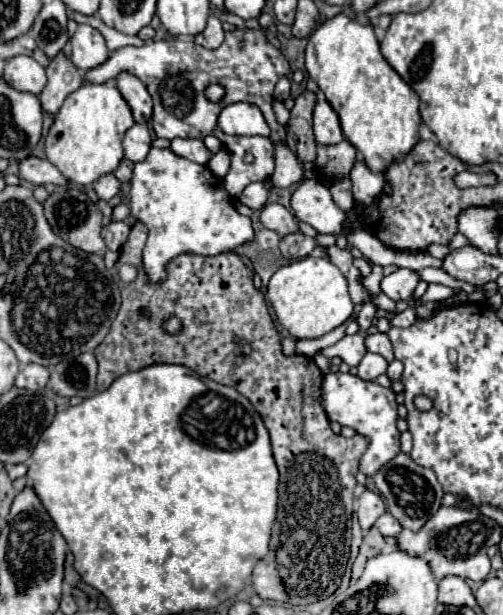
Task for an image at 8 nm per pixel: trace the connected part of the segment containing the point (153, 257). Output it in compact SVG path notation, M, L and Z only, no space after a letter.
M151 148L147 158L135 164L129 206L131 214L149 230L143 248L143 270L153 284L167 278L169 260L183 252L215 256L253 238L251 218L235 210L231 196L223 190L223 180L213 176L207 166L185 160L169 148Z

